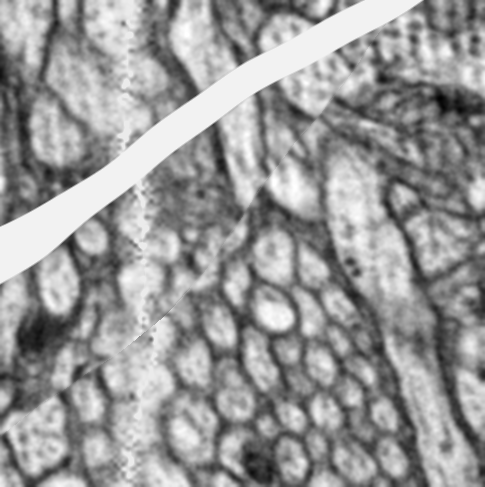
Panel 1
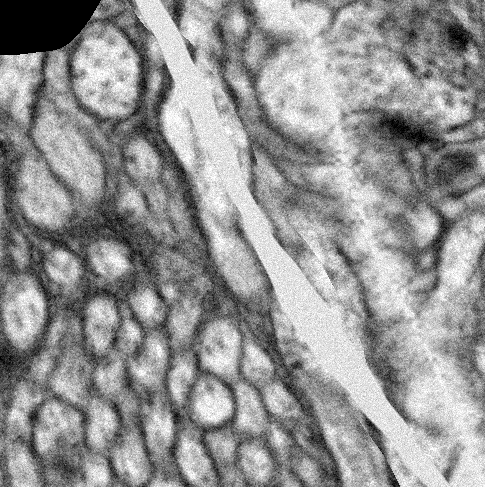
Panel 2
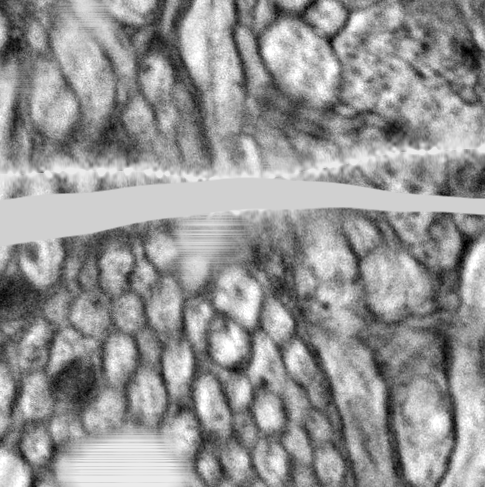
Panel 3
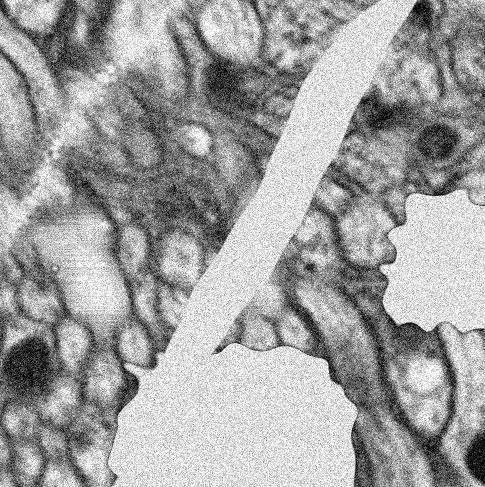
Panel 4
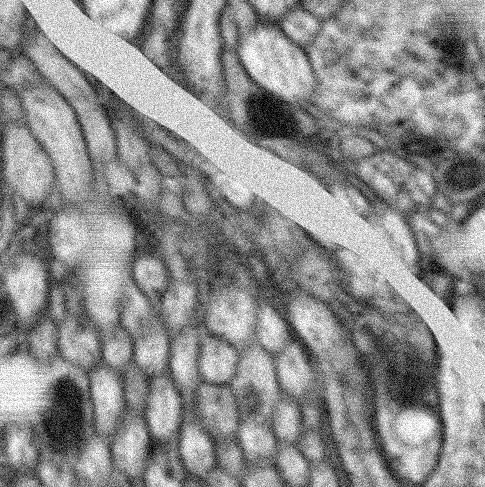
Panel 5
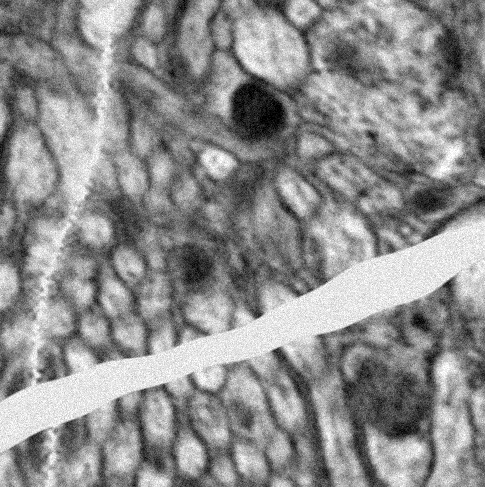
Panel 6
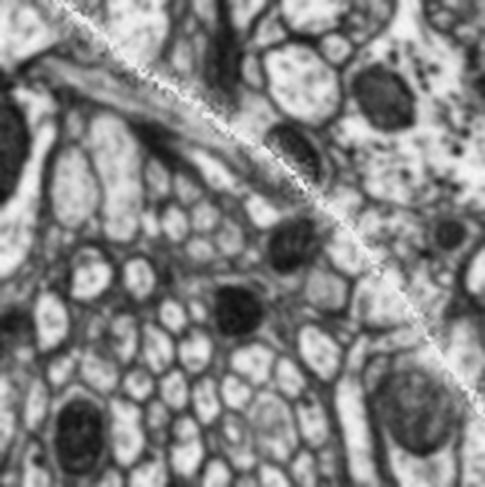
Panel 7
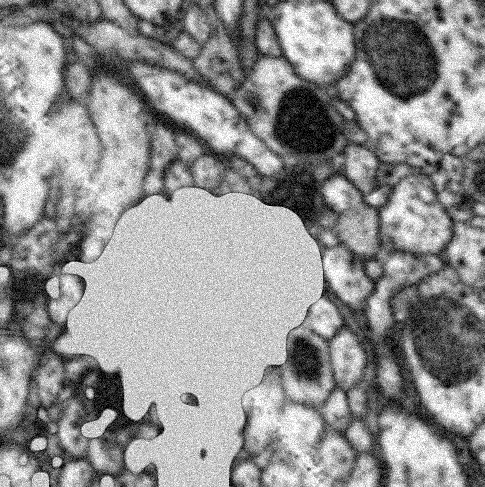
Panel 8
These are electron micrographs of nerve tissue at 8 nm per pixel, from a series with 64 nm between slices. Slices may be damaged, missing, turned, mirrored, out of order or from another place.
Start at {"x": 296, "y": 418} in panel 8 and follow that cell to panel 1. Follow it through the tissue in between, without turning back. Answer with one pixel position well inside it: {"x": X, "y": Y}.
{"x": 322, "y": 364}

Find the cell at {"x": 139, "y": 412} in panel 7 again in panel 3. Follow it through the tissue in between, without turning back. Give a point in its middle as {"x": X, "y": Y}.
{"x": 121, "y": 358}

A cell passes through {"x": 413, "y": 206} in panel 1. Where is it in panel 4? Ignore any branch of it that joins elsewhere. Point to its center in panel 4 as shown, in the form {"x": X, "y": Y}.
{"x": 329, "y": 195}

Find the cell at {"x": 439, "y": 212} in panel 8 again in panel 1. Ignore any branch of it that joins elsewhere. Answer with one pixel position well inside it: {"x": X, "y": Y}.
{"x": 442, "y": 242}

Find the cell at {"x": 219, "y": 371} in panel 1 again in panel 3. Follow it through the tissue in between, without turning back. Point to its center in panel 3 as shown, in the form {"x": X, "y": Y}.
{"x": 181, "y": 436}

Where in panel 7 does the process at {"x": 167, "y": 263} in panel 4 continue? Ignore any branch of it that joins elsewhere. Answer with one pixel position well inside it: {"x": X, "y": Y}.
{"x": 254, "y": 362}

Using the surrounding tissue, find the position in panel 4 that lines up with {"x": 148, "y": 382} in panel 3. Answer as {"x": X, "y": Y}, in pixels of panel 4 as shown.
{"x": 103, "y": 357}

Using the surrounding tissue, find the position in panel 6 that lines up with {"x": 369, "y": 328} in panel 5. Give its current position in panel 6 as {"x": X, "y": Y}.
{"x": 360, "y": 360}

